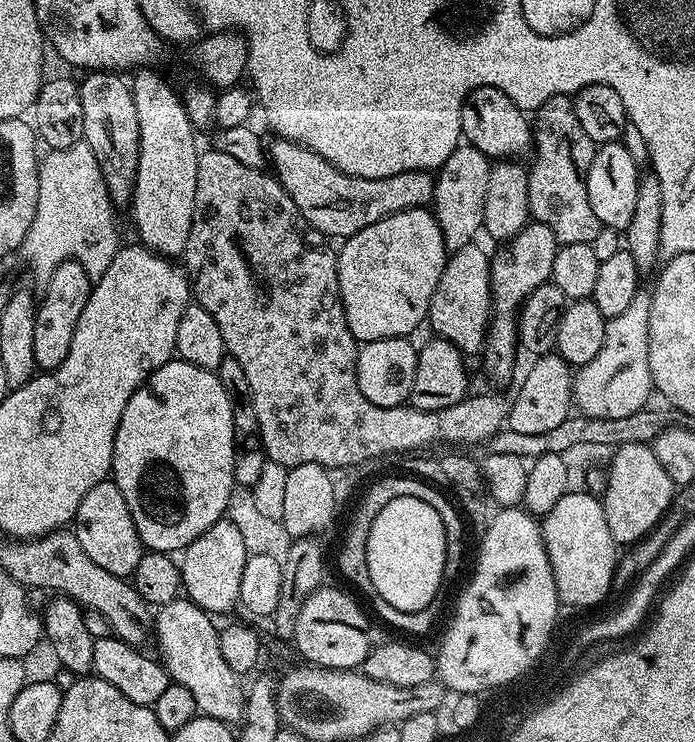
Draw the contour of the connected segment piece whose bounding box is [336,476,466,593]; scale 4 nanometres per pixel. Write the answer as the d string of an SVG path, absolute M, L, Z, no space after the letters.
M388 476L385 480L376 480L364 492L364 497L360 500L360 505L356 508L356 513L352 516L352 521L348 524L348 529L344 532L344 541L340 544L340 549L336 552L336 568L357 588L355 591L368 592L370 585L368 583L368 567L363 558L352 560L352 552L356 554L363 553L366 546L366 538L370 534L370 526L374 522L374 518L378 514L378 510L382 510L382 506L386 506L386 502L394 502L394 498L402 498L403 496L413 496L414 498L422 498L423 500L434 501L438 514L442 518L442 526L448 535L448 563L446 565L449 573L456 572L460 568L460 555L464 552L464 528L466 530L465 521L462 519L461 513L458 511L457 505L453 503L447 495L436 498L436 492L428 484L423 484L420 480L411 480L408 476Z

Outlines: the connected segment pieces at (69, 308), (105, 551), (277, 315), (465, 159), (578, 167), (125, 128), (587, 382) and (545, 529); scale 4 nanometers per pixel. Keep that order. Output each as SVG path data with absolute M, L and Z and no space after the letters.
M67 260L50 274L50 278L43 285L44 297L39 297L36 305L36 317L34 318L34 358L37 369L52 372L58 366L62 366L62 358L70 351L70 341L74 338L74 326L78 326L78 318L82 315L82 310L90 298L93 286L92 277L86 274L86 270L76 260Z
M111 478L98 482L98 486L88 491L86 498L82 498L82 506L78 506L76 511L74 531L86 555L95 564L102 566L102 570L110 570L110 574L115 576L131 577L145 554L140 535L134 526L134 518L130 518L130 506L126 506L122 490L118 490L115 480Z
M211 151L200 152L198 186L194 190L194 218L190 226L190 238L184 247L182 264L188 273L190 292L195 303L201 304L210 314L210 318L218 322L218 330L222 330L222 342L227 355L235 358L238 366L242 366L246 374L246 382L250 382L250 399L254 406L254 414L258 414L258 430L264 443L264 454L267 459L278 462L287 469L302 466L306 462L314 462L321 464L323 468L337 470L336 468L348 468L351 464L360 464L363 460L376 460L379 456L390 455L391 452L416 452L419 448L430 447L431 444L481 443L480 445L483 445L505 427L509 405L500 396L472 394L454 406L446 406L446 410L430 410L429 412L423 412L411 406L399 408L374 406L374 402L370 402L362 394L362 390L358 390L358 378L356 377L358 342L350 334L346 322L336 273L337 253L328 245L331 243L321 232L314 230L310 222L306 222L306 218L302 218L298 206L294 206L290 194L286 194L286 190L277 182L275 175L258 168L242 166L242 162L230 158L230 154L225 152Z
M461 142L435 173L436 185L430 208L440 227L444 247L449 253L473 243L479 237L476 235L481 235L484 227L482 210L486 210L486 182L490 182L492 165L493 161L482 154L482 150L470 143Z
M572 96L550 98L535 109L532 124L534 155L528 168L528 215L535 223L545 224L554 230L557 245L574 242L591 244L594 238L598 238L602 227L590 206L590 194L586 190L590 162L597 145L578 123L572 101Z
M89 71L79 83L83 112L83 141L91 148L113 203L129 203L137 182L140 127L129 81L114 72Z
M636 291L634 302L626 306L625 312L606 321L602 350L590 362L575 369L572 395L579 415L588 419L630 418L630 414L649 407L648 399L654 396L648 345L651 301L651 291Z
M569 490L558 504L542 517L540 529L544 545L548 551L548 560L552 564L552 573L556 579L556 589L560 595L561 605L572 608L592 608L604 600L607 592L613 591L612 576L616 573L618 545L610 534L610 526L606 526L604 501L599 495L587 490Z

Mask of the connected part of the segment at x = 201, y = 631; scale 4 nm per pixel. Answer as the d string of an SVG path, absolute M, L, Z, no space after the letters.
M187 598L161 604L154 616L154 644L156 640L160 647L159 659L171 683L186 686L186 690L194 694L197 713L236 726L244 719L246 688L243 683L240 685L241 677L230 670L226 658L222 658L222 649L218 646L220 628L212 620L215 619L209 613Z

